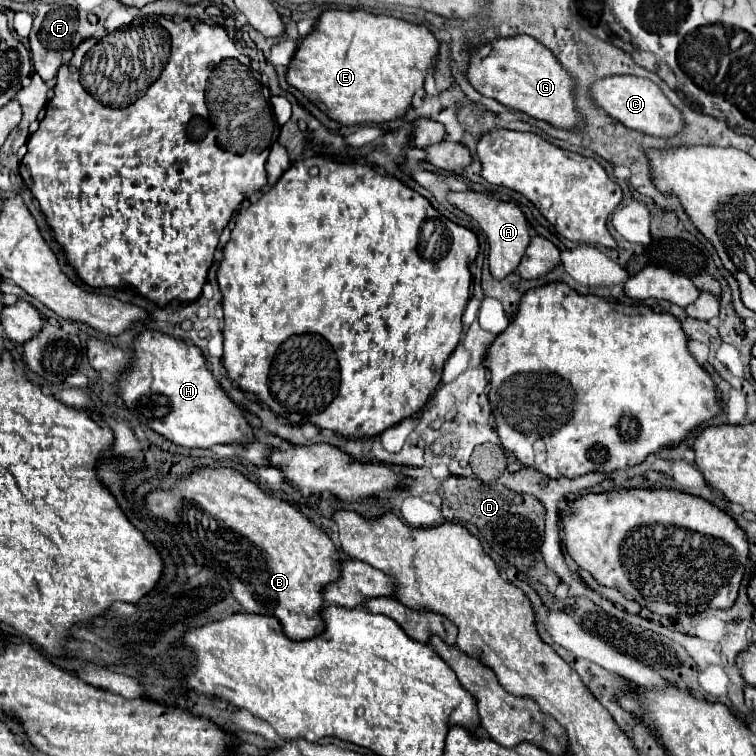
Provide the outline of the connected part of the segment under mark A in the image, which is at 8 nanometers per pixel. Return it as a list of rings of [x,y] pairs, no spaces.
[[[472,190],[470,192],[450,192],[448,200],[456,208],[460,208],[468,216],[472,216],[480,224],[480,228],[486,232],[486,238],[488,238],[488,244],[490,244],[488,260],[490,260],[492,276],[496,280],[504,280],[508,274],[516,272],[520,260],[524,258],[524,252],[526,252],[530,240],[534,238],[534,234],[532,234],[534,230],[532,230],[530,222],[526,220],[524,212],[510,202],[502,202],[502,200],[496,200],[492,196],[472,192]]]

